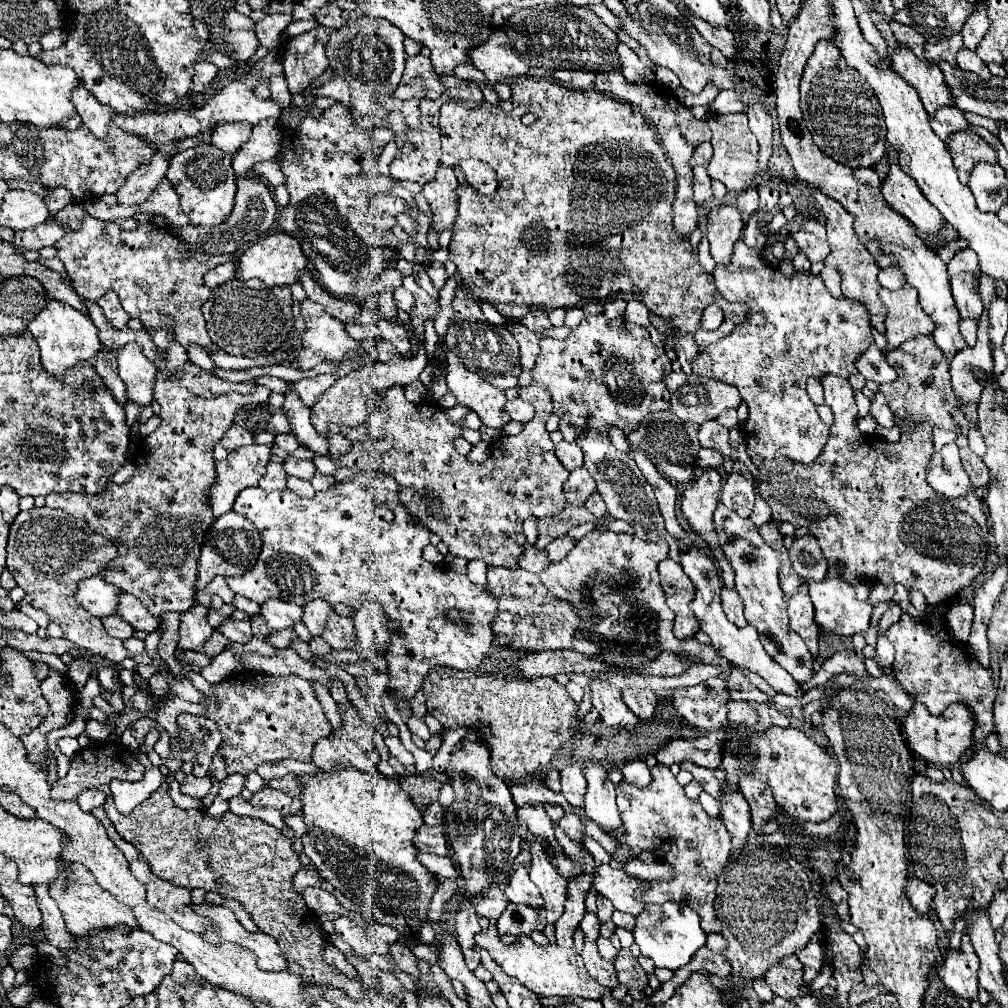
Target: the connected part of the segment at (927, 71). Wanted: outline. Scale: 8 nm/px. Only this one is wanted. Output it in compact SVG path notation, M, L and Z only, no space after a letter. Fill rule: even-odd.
M897 42L893 70L917 90L929 116L933 116L941 106L951 106L951 94L941 70L935 64L931 66L927 60L919 60L903 42Z

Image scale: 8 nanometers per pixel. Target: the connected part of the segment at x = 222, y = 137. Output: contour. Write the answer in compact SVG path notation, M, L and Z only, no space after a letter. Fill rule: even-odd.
M235 122L235 124L221 124L213 130L211 142L219 146L223 152L229 152L231 156L241 150L241 146L251 136L251 124L247 122Z

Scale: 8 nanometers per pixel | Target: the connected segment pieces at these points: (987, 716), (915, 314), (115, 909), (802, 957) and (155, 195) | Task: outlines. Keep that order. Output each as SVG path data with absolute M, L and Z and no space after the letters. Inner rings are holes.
M931 612L921 622L903 614L897 624L889 626L885 636L895 646L893 674L915 702L925 704L933 714L943 712L951 702L965 702L975 714L973 742L981 743L993 732L993 702L997 696L993 674L969 654L967 646L949 636L941 614Z
M905 284L899 290L879 290L881 302L887 308L885 318L885 338L887 338L887 350L897 348L905 340L917 338L919 334L931 334L933 332L933 320L925 316L921 310L921 304L917 300L917 290Z
M63 862L63 864L65 864L65 868L71 870L75 884L69 888L63 888L65 880L61 878L49 886L49 896L57 902L59 910L63 912L63 920L67 924L67 930L73 936L85 938L85 936L91 936L91 932L95 932L95 930L109 930L109 928L115 928L119 924L125 924L127 928L139 928L133 912L129 912L129 908L125 908L125 904L121 904L115 896L101 890L95 876L85 866L71 864L71 862Z
M809 942L803 950L797 950L797 958L803 964L803 980L811 984L819 976L823 960L825 960L819 942Z
M161 178L161 182L157 184L157 188L151 192L149 200L143 202L139 206L125 206L127 212L135 212L151 214L161 214L167 220L169 228L181 228L189 224L189 218L181 212L179 206L179 198L173 192L173 186L169 186L169 182L165 178Z

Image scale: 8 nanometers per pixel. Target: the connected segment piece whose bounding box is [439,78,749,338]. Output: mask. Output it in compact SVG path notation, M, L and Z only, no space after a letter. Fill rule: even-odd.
M529 78L515 80L511 84L511 92L513 92L513 98L511 98L513 110L511 112L503 112L499 106L491 106L487 102L483 102L479 108L467 110L463 104L449 100L447 104L441 106L441 118L439 118L443 152L447 152L449 156L453 156L457 160L457 164L453 168L455 168L455 174L459 180L459 188L457 188L459 210L457 210L457 220L453 226L453 240L449 244L449 260L453 260L457 264L457 272L463 280L463 286L469 290L469 294L477 302L485 300L485 302L493 304L501 316L521 320L527 312L533 312L533 310L551 312L555 308L577 306L583 300L607 300L607 298L615 300L615 296L623 296L623 300L631 300L635 294L641 294L641 296L645 296L643 304L649 308L649 312L673 322L681 336L695 334L699 330L701 312L709 304L719 304L725 314L725 320L717 330L719 338L729 336L729 332L733 332L733 328L739 328L741 324L745 324L745 320L749 318L749 308L739 302L733 304L733 302L723 300L715 288L713 276L705 274L705 270L699 263L691 258L691 246L681 242L673 232L671 208L673 208L673 200L677 194L677 174L673 172L673 164L669 164L669 156L665 156L655 130L649 126L649 122L637 108L633 108L627 102L613 100L597 90L581 92L581 90L573 90L563 84L557 84L553 80L529 80ZM465 158L477 158L495 168L495 172L499 176L499 186L493 194L485 196L479 190L475 190L471 184L467 184L465 172L459 166L459 162Z

